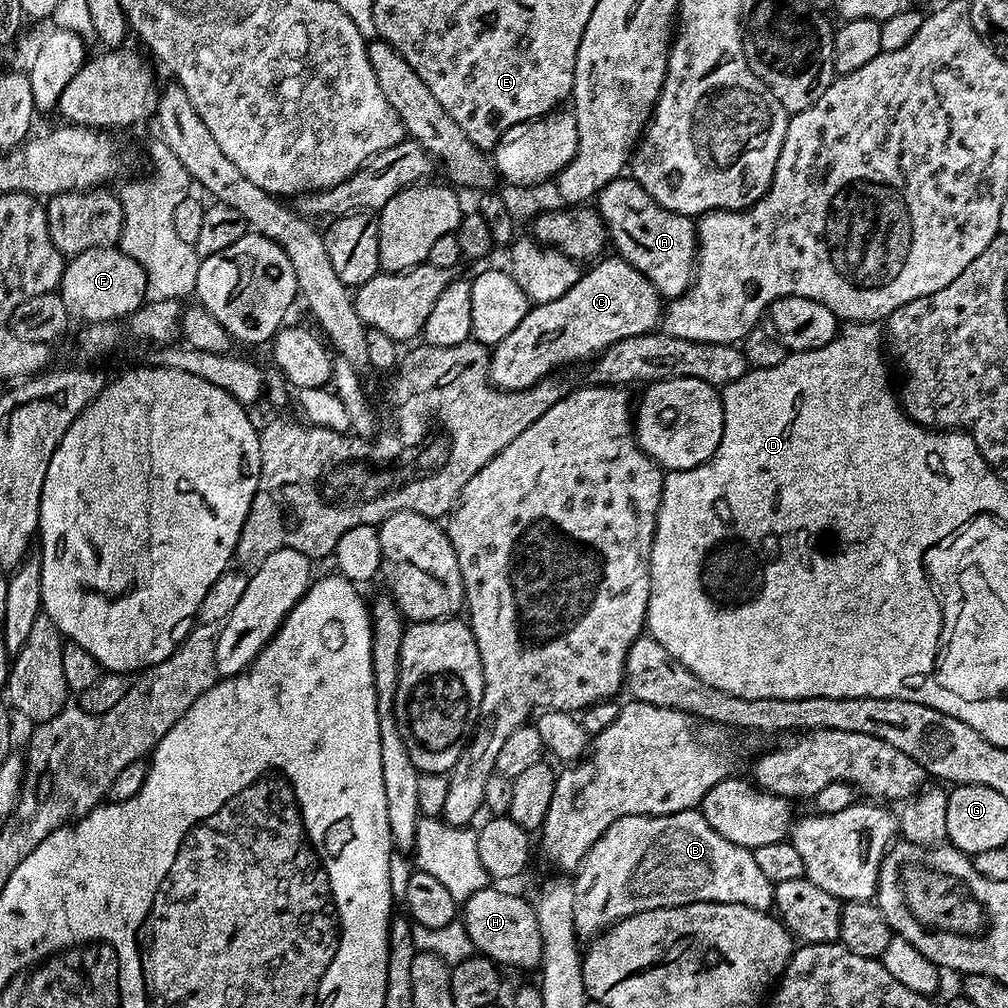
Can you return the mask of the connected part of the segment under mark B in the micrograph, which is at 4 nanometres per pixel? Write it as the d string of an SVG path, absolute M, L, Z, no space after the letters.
M699 810L675 812L669 816L627 816L614 822L604 831L602 838L598 838L598 842L594 842L594 846L586 854L586 858L580 862L579 869L574 876L574 887L576 890L576 930L581 937L588 936L587 938L599 936L601 932L611 928L617 920L625 920L635 912L645 912L655 908L673 908L674 906L709 900L710 902L726 902L727 904L745 904L759 912L768 912L774 904L774 886L770 882L770 878L766 878L766 874L762 874L762 869L754 863L752 849L743 848L722 838L722 834L718 834L718 830L714 830L710 826L710 822L706 822L704 813Z

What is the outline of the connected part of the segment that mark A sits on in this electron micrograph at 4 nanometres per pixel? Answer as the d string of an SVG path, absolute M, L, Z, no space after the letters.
M621 174L611 180L605 188L595 197L594 207L600 213L607 239L614 247L615 255L621 256L634 270L641 272L660 291L661 297L675 298L681 296L688 289L694 279L694 269L698 264L698 241L696 238L696 220L690 216L683 216L677 212L666 210L637 180Z

